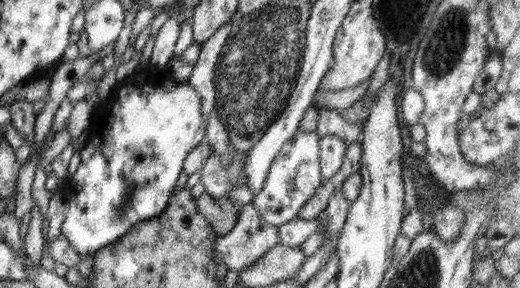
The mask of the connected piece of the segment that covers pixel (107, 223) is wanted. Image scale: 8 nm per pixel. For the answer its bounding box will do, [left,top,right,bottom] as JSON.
[60,59,205,255]

